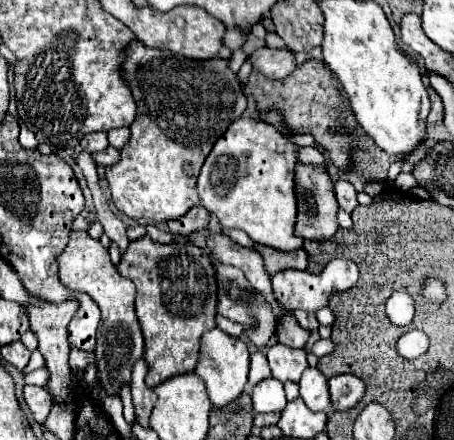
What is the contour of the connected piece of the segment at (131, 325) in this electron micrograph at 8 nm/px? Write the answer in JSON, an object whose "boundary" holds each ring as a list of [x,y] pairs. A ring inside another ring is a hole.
{"boundary":[[[70,232],[66,248],[58,254],[58,266],[60,280],[72,290],[82,290],[90,294],[102,310],[102,322],[98,326],[98,344],[94,350],[98,360],[98,380],[108,394],[118,394],[122,384],[130,382],[134,362],[144,356],[144,338],[134,310],[136,288],[130,278],[124,278],[116,270],[116,266],[110,262],[108,250],[100,244],[100,240],[92,238],[88,232]]]}

